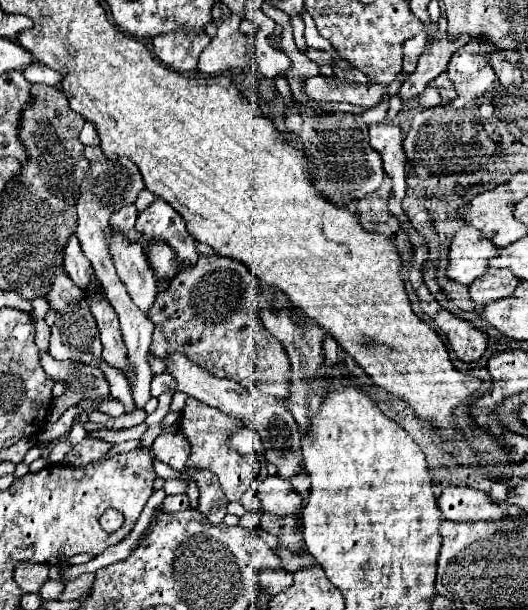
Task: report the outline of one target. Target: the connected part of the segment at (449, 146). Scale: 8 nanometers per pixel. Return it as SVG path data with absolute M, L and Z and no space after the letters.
M473 43L457 49L457 53L453 53L449 61L447 75L455 85L457 99L433 109L417 111L411 121L411 129L403 141L405 155L413 167L413 173L419 179L443 177L443 175L455 175L455 173L475 173L475 171L481 171L487 165L487 161L507 159L503 145L493 141L485 133L485 127L477 117L479 115L477 99L487 89L491 89L495 81L495 73L491 65L487 63L483 49Z

